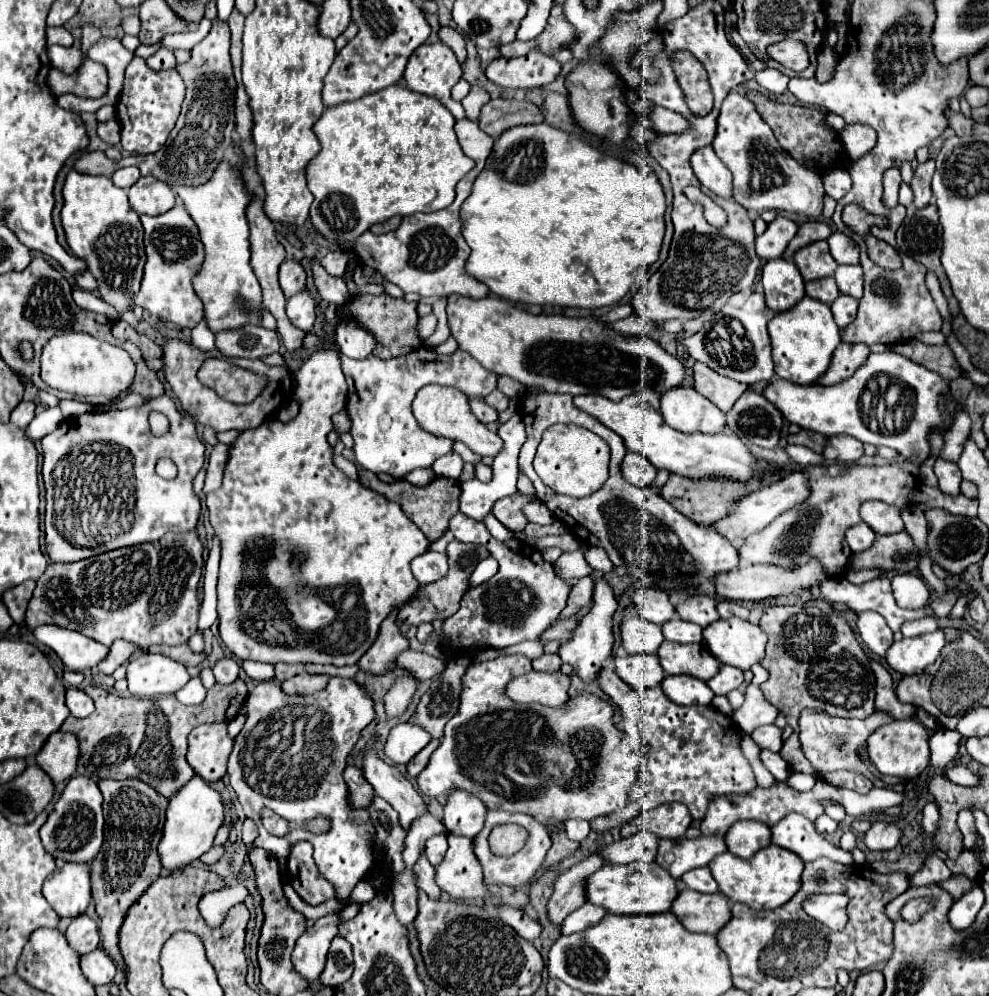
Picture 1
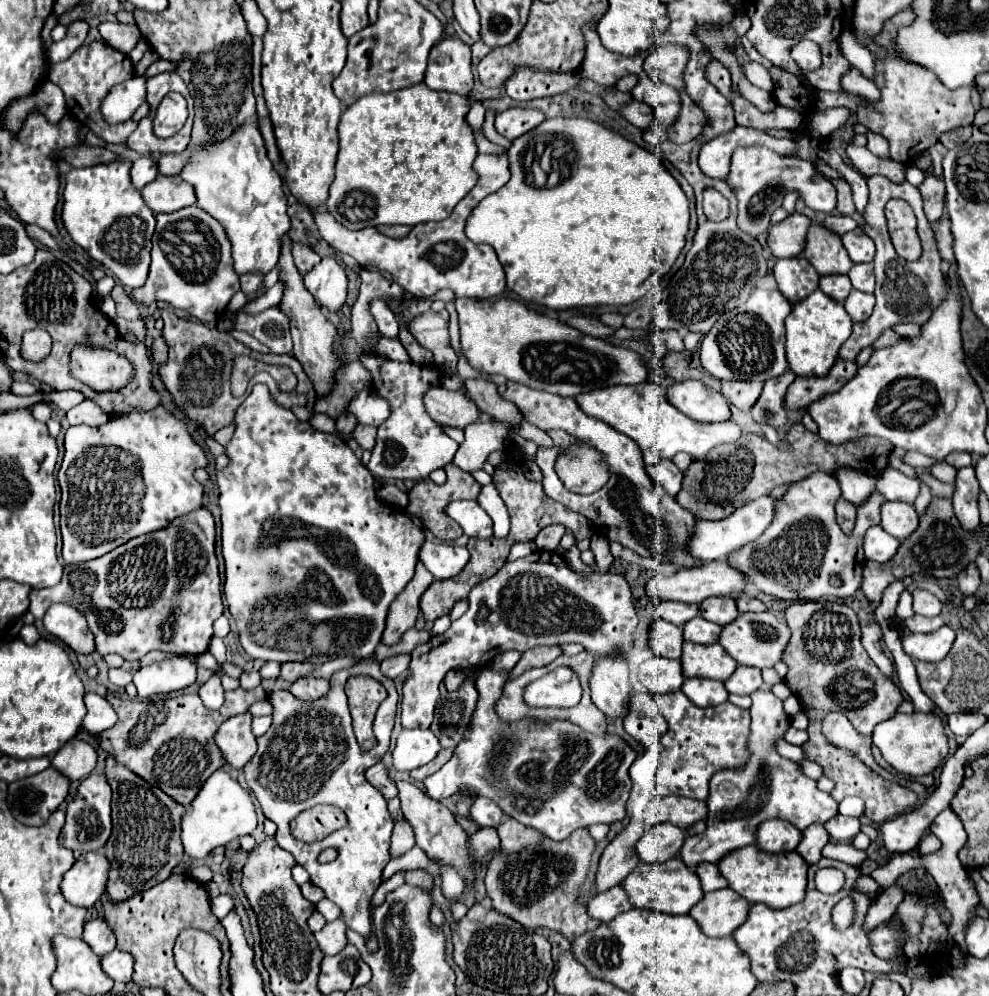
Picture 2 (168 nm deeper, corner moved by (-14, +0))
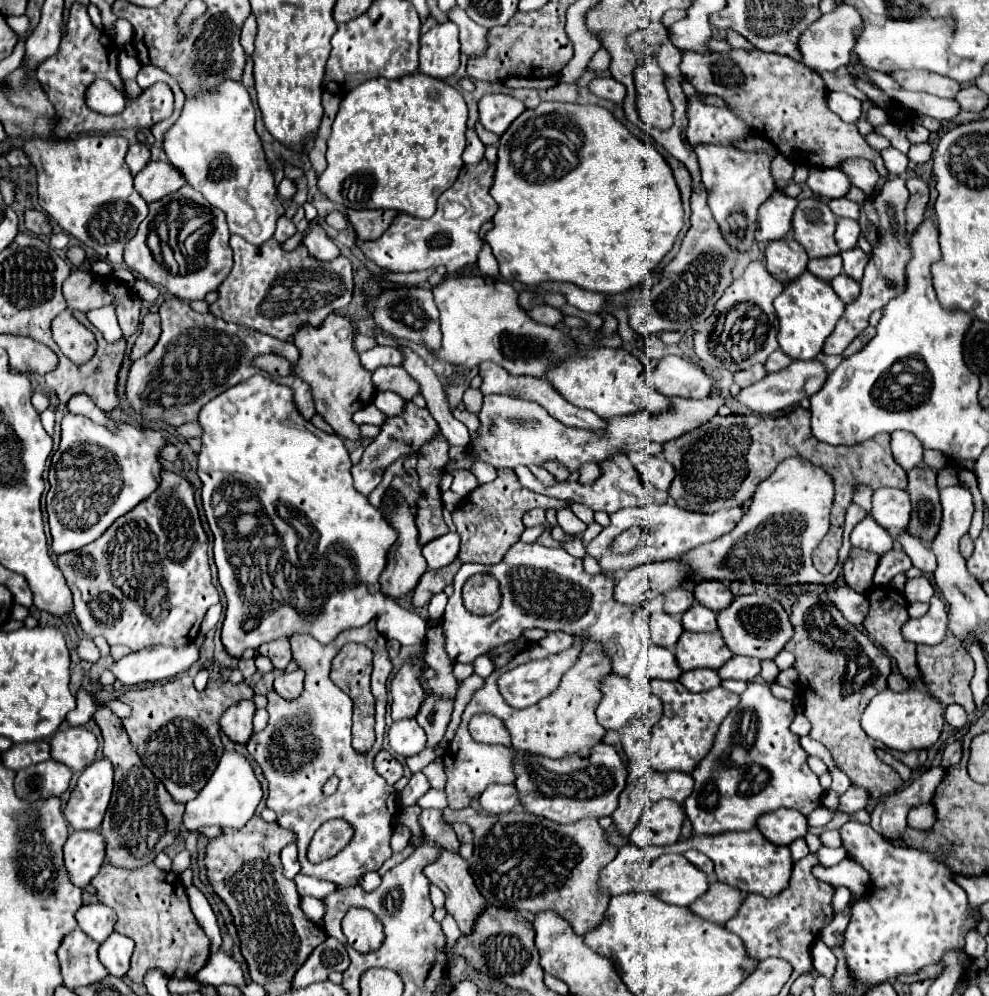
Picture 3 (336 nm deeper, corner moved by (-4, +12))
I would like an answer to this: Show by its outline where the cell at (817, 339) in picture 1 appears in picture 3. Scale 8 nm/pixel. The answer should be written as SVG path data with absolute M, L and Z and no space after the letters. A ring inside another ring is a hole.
M804 272L796 280L784 286L784 290L776 296L774 308L778 314L778 344L784 354L792 360L812 360L818 352L822 352L824 340L832 334L836 322L844 312L842 300L832 290L830 282L812 276L812 272Z

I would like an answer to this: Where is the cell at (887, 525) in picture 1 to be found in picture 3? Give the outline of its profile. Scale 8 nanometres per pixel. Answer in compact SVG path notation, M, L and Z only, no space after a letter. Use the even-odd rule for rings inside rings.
M878 488L872 496L872 516L882 528L906 528L910 522L910 496L900 488Z

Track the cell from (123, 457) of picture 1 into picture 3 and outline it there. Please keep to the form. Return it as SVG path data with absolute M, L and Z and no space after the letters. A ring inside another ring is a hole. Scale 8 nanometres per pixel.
M68 414L62 420L62 440L60 448L52 456L52 464L48 472L50 489L46 494L46 512L52 534L52 550L54 554L64 554L70 550L78 550L96 538L100 538L106 528L126 512L130 512L138 502L150 496L158 488L162 464L158 460L160 450L166 446L166 438L160 432L150 428L134 428L128 424L118 424L118 432L112 434L104 426L94 424L86 416Z

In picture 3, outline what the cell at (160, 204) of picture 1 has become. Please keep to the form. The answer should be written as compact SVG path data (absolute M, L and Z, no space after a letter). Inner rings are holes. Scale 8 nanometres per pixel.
M150 162L134 176L134 188L146 202L156 202L186 184L182 172L170 162Z

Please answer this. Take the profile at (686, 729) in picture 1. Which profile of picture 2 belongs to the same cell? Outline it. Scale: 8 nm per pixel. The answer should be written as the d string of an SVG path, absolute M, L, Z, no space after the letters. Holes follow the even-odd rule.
M680 690L664 694L664 696L656 696L656 702L660 704L662 714L668 722L668 730L660 738L660 742L664 746L664 762L660 766L656 796L664 798L670 794L676 794L676 796L686 796L686 798L694 798L694 800L706 800L708 798L708 782L714 772L736 770L746 764L746 758L750 756L750 752L748 752L750 712L734 706L732 702L724 702L718 706L710 706L710 708L698 708L692 702L688 702L684 692L680 692Z

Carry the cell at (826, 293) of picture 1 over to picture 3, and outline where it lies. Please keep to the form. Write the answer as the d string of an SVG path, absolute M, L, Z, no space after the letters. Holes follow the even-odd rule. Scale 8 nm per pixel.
M840 256L814 258L814 260L808 262L808 270L810 270L814 276L830 282L834 276L842 274L842 258L840 258Z

